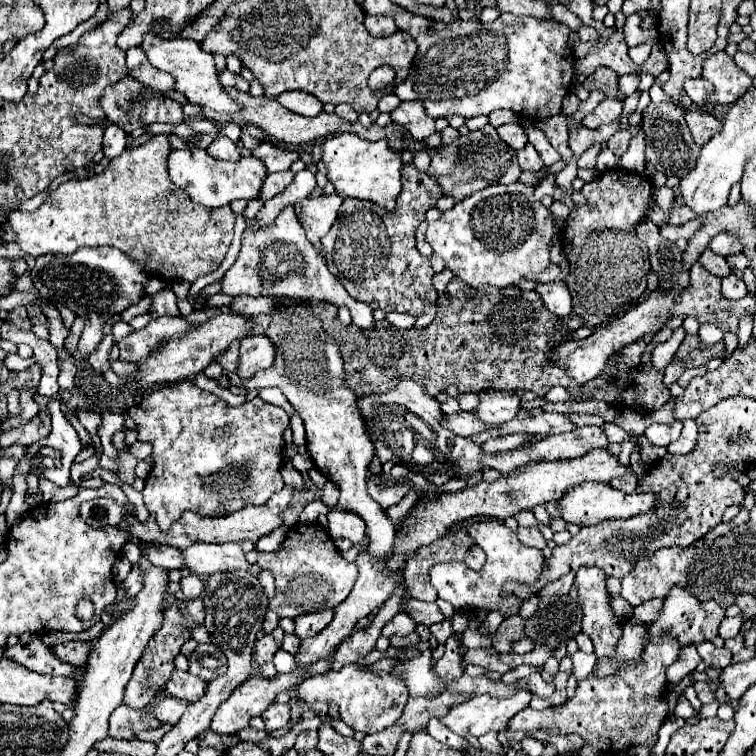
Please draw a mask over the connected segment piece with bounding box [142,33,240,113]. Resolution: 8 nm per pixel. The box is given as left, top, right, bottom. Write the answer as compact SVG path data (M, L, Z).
M146 33L144 41L142 41L142 51L146 53L152 67L156 67L160 71L166 71L166 73L170 73L174 77L174 81L176 81L174 89L178 93L182 93L190 103L208 107L208 109L212 109L216 113L234 113L234 111L240 109L240 105L234 103L224 93L224 87L218 81L218 71L214 67L212 53L204 51L200 47L200 43L196 43L192 39L160 39L160 37L152 35L152 33Z

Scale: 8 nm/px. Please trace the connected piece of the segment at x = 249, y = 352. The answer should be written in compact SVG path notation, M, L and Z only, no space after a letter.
M252 335L240 341L240 365L238 377L250 379L258 371L272 367L276 357L276 345L266 335Z

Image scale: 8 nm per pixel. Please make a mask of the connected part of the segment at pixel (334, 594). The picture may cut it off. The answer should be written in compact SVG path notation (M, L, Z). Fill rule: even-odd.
M316 523L294 525L278 551L260 553L258 565L262 569L270 569L276 579L276 595L270 599L268 607L280 617L290 619L324 607L336 607L350 595L358 577L356 565L340 557L332 537Z

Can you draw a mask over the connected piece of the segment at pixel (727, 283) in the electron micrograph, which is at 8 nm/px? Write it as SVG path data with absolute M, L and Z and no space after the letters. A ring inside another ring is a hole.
M728 275L726 279L722 279L722 295L726 299L742 299L746 295L746 285L742 279L738 279L736 275Z

